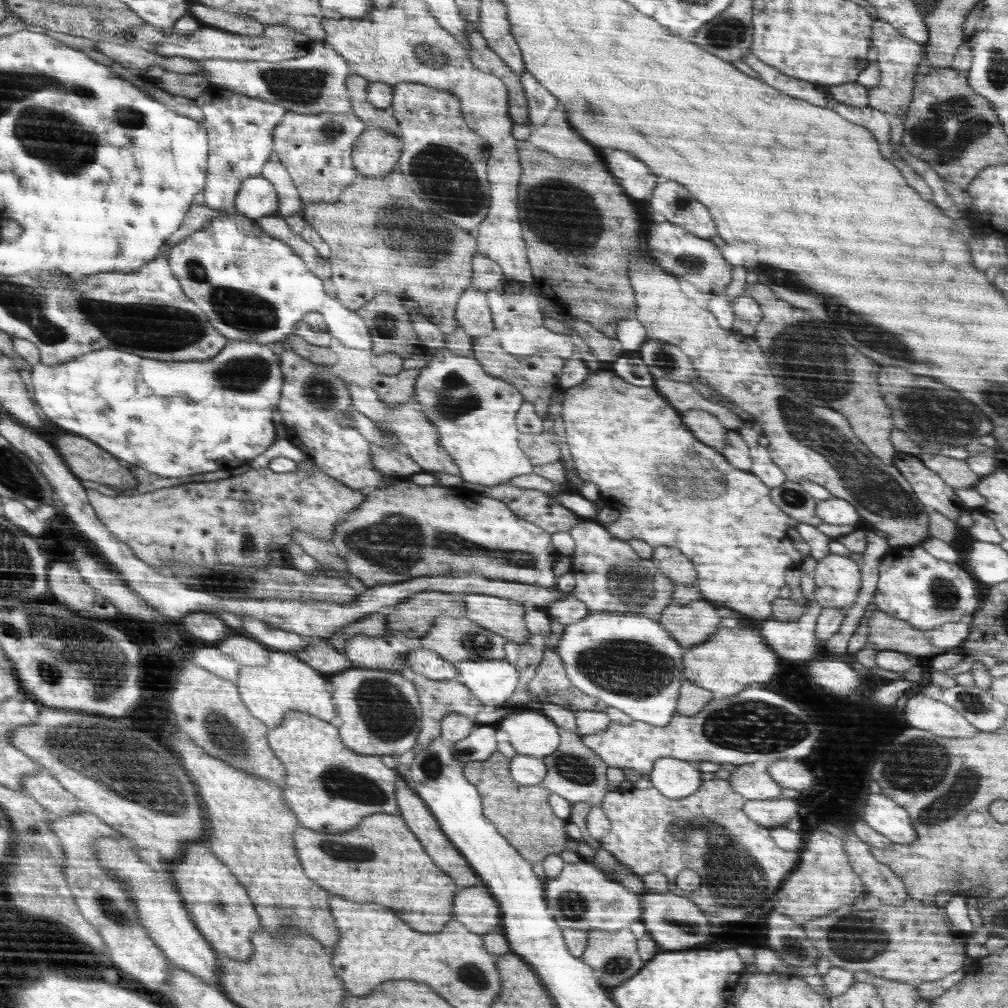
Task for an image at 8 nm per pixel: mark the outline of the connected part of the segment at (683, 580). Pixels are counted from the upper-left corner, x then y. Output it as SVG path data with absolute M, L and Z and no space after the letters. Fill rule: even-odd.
M670 545L654 547L651 561L657 569L676 585L694 585L697 574L691 559L686 558L677 548Z

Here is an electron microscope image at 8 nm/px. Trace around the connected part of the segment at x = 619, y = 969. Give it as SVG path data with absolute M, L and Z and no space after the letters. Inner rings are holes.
M592 930L582 958L588 966L595 967L596 974L608 988L624 984L644 966L630 930Z

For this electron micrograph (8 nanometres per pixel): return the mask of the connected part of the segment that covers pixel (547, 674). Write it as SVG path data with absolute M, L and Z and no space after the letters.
M547 642L543 659L537 666L535 677L528 684L520 685L510 700L512 700L512 702L508 702L508 706L526 706L526 704L530 704L531 700L536 700L536 702L540 702L541 704L543 702L548 702L548 704L558 704L558 706L568 708L573 712L579 710L605 712L605 708L608 707L598 697L588 696L588 694L578 690L571 684L565 663L562 661L562 658L560 658L558 650L549 649Z

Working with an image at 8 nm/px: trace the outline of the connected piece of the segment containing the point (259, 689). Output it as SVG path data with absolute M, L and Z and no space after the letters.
M271 650L269 658L266 666L244 666L237 680L243 702L256 718L273 729L282 724L290 712L308 713L326 722L336 716L332 698L324 690L321 672L290 653Z

